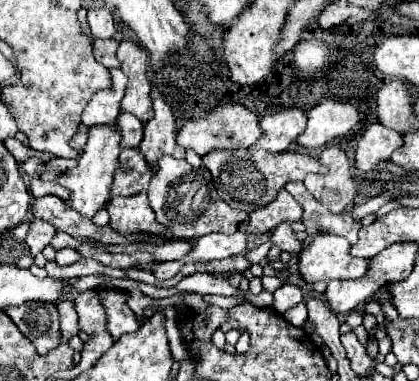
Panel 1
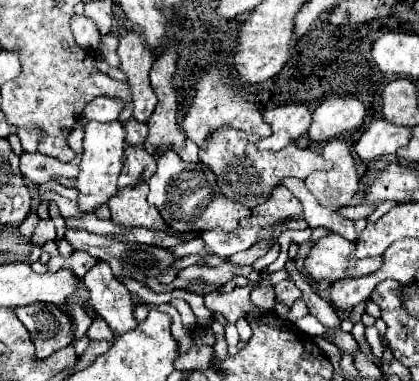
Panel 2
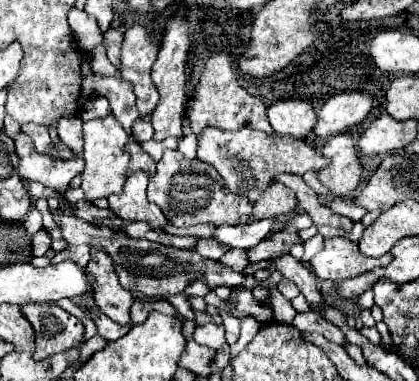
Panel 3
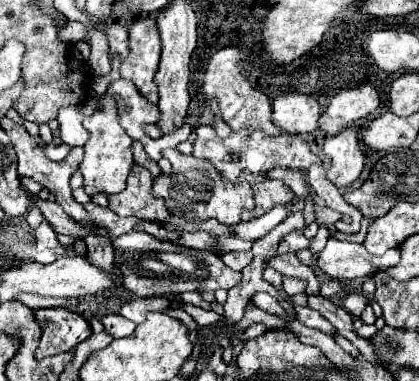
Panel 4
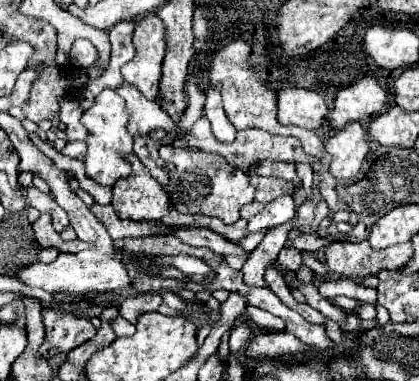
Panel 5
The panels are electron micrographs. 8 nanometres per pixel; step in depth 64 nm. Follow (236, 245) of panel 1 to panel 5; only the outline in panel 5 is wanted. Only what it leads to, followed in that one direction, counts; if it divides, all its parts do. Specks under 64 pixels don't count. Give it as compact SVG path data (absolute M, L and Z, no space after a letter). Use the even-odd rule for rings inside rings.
M282 196L280 200L274 200L272 204L268 204L268 208L264 208L260 214L256 214L248 222L246 232L254 234L254 232L262 232L262 230L280 226L280 224L292 220L294 214L296 214L296 206L294 206L292 196Z

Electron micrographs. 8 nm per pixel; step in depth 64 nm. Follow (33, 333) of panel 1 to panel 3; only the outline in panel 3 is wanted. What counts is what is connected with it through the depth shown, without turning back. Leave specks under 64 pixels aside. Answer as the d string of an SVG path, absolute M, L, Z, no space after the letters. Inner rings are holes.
M24 304L22 314L34 328L36 360L76 348L82 340L84 324L56 304Z

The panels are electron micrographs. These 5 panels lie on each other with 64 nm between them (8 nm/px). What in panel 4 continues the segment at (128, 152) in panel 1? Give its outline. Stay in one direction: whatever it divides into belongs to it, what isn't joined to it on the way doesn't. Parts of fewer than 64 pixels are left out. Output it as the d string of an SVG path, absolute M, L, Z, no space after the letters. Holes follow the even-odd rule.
M132 142L130 148L132 148L132 152L134 152L134 164L148 168L152 176L158 176L158 174L160 174L160 166L158 166L154 160L148 158L148 154L142 150L142 144L140 144L140 142Z

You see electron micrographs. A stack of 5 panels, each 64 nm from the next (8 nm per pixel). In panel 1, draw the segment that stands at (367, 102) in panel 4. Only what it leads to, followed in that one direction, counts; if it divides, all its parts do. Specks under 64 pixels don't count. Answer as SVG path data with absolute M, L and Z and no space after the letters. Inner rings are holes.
M324 100L312 110L308 110L306 130L296 138L302 148L318 148L334 138L346 136L352 126L360 120L358 110L350 102Z

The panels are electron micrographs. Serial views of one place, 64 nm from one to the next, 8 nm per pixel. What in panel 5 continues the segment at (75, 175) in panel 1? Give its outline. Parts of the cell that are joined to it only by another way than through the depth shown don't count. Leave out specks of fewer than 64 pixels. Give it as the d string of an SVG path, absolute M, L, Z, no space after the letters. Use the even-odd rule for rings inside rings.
M110 88L102 90L96 96L94 106L82 114L82 124L90 130L86 138L88 150L86 150L84 168L86 168L86 176L98 182L100 186L114 188L118 180L128 178L130 174L128 156L132 154L132 136L126 130L126 122L128 122L128 112L126 112L124 100Z

